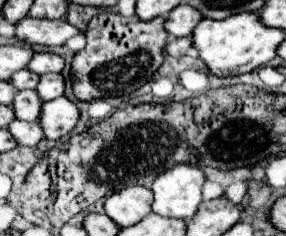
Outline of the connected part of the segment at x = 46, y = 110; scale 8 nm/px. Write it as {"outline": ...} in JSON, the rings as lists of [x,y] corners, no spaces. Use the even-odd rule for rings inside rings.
{"outline":[[[60,96],[52,102],[44,102],[38,122],[40,122],[40,128],[44,132],[44,138],[58,140],[58,138],[70,134],[72,128],[76,126],[78,106],[64,96]]]}

